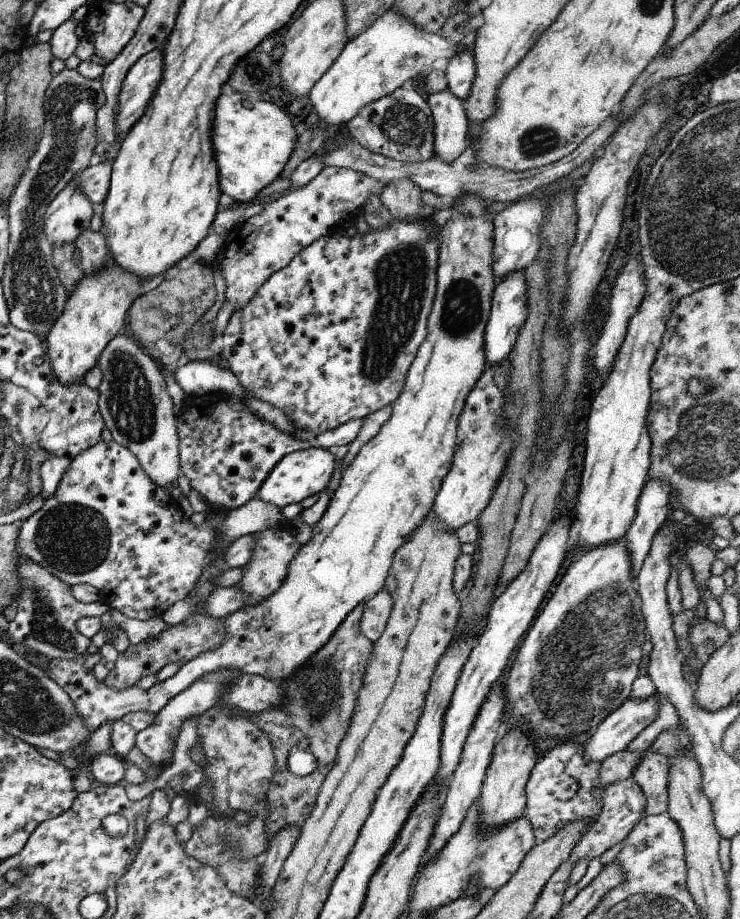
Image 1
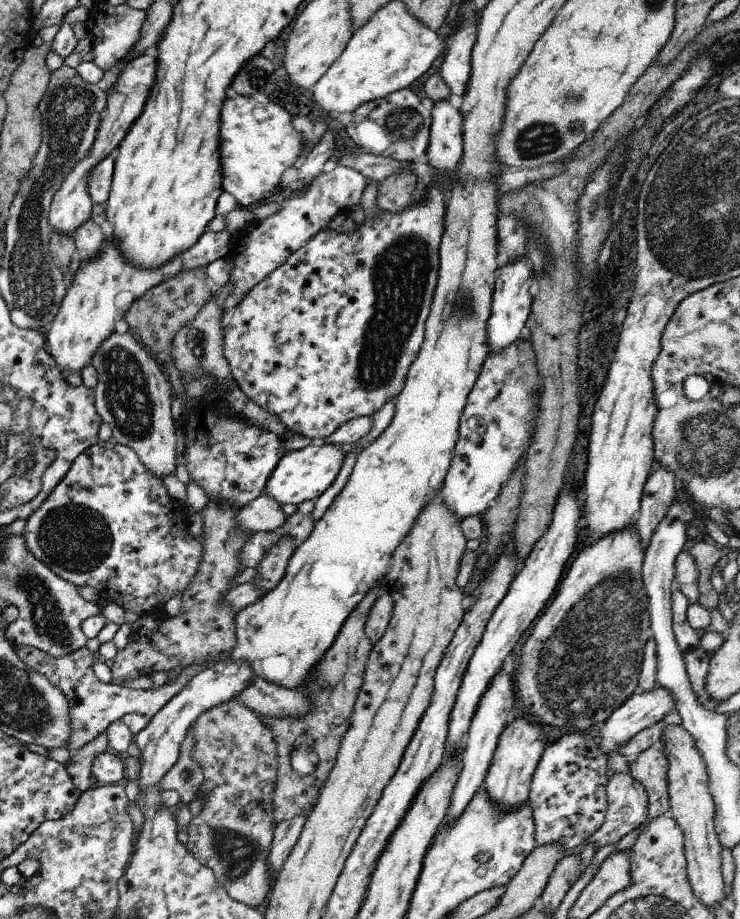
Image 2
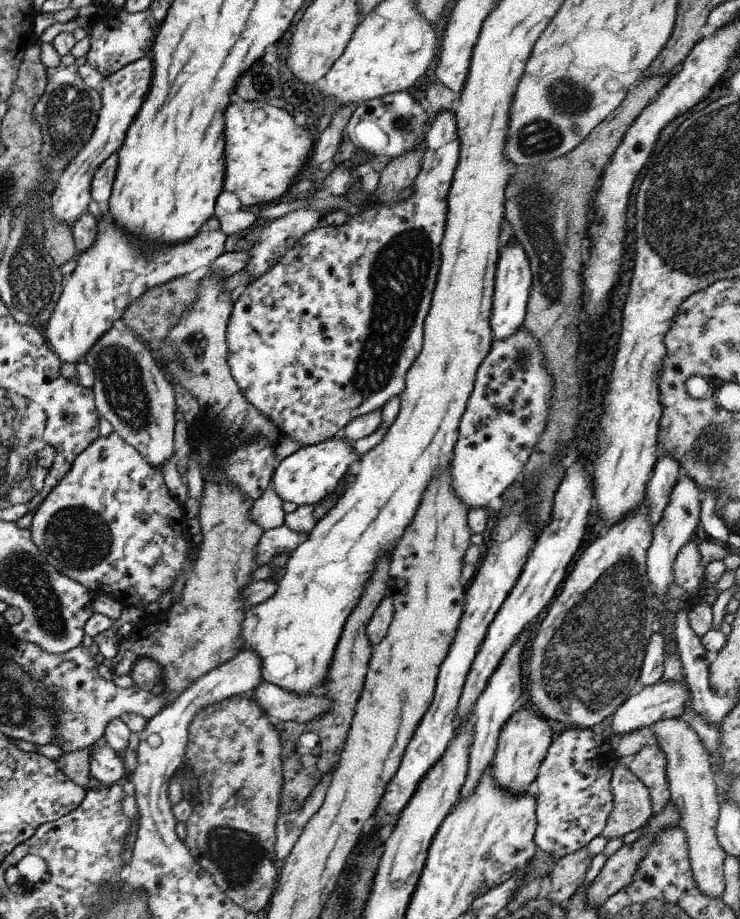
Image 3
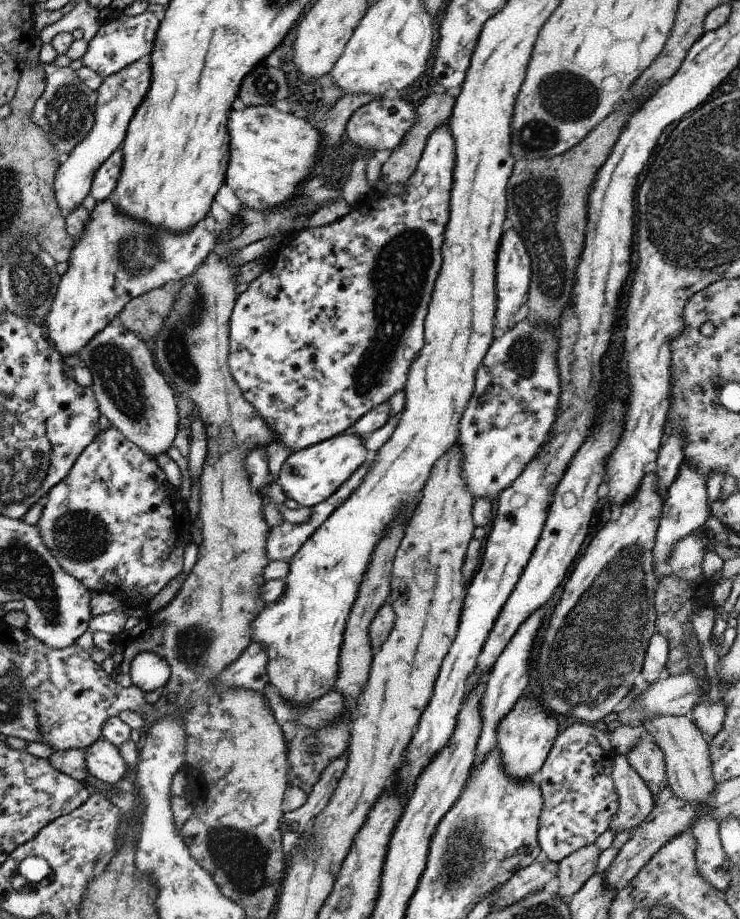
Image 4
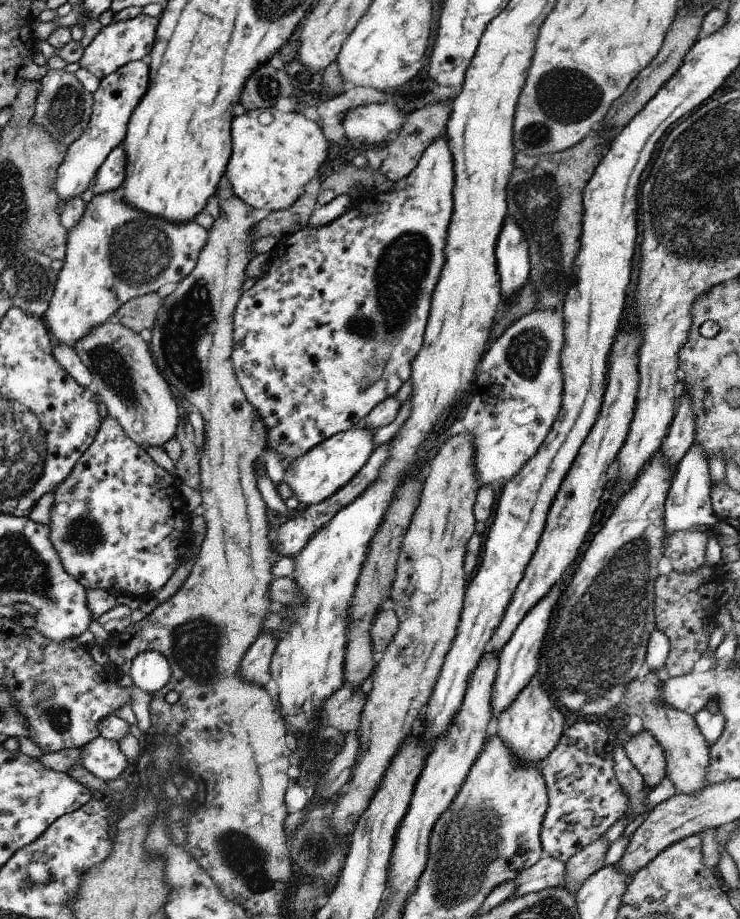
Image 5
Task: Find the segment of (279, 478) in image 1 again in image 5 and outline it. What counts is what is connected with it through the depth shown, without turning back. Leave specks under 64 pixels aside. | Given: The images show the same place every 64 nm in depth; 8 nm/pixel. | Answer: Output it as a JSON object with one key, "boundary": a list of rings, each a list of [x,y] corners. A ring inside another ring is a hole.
{"boundary":[[[360,423],[355,427],[332,434],[317,446],[310,448],[304,455],[285,462],[282,482],[289,486],[299,503],[314,505],[325,500],[347,484],[367,462],[374,449],[372,439],[374,433],[375,430],[363,427]]]}

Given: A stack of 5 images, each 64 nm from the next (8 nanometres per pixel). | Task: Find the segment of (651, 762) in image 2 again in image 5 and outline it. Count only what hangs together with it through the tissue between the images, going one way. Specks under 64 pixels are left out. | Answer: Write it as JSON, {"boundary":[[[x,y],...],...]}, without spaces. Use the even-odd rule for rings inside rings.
{"boundary":[[[642,729],[621,744],[630,763],[642,776],[645,786],[652,789],[666,774],[666,760],[661,745]]]}

